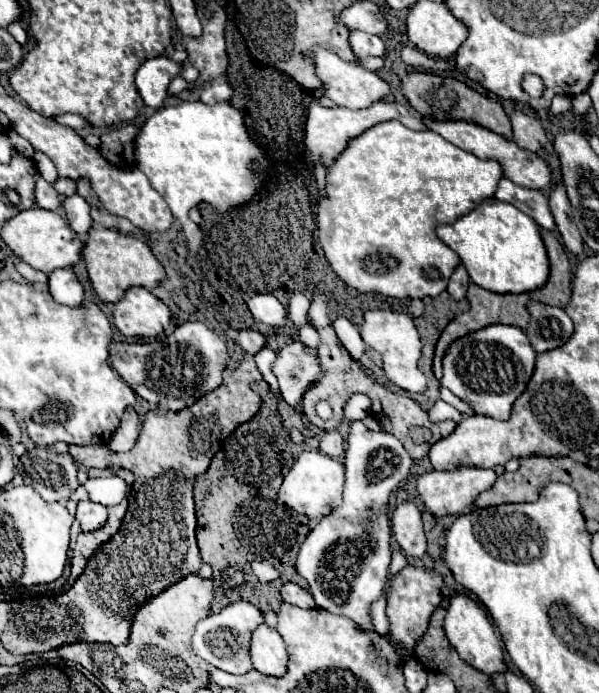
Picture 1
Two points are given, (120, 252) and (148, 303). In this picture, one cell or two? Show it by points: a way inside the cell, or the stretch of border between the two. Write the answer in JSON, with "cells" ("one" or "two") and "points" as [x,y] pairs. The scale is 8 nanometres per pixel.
{"cells":"two","points":[[112,306],[117,301],[120,301],[125,296],[127,289],[131,287],[144,287],[153,292]]}

